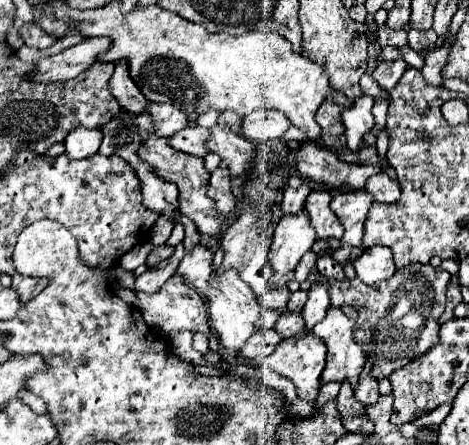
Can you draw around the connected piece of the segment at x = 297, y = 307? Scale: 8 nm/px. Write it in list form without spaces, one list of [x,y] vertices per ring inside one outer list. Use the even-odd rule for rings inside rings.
[[[295,291],[295,293],[291,293],[291,297],[289,297],[289,301],[287,301],[287,311],[291,311],[291,313],[301,313],[305,301],[307,301],[307,293],[305,293],[305,291]]]

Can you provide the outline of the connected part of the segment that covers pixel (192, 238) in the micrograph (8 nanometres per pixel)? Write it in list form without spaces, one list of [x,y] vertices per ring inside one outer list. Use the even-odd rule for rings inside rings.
[[[181,215],[181,223],[183,223],[183,227],[185,227],[185,239],[183,239],[183,245],[185,245],[185,249],[189,249],[189,251],[191,251],[195,245],[199,245],[201,233],[197,231],[195,223],[193,223],[189,217]]]

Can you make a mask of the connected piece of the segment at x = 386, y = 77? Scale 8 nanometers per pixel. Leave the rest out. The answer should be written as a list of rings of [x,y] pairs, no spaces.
[[[397,59],[397,61],[383,61],[377,65],[377,69],[373,71],[373,79],[385,89],[385,91],[391,91],[397,81],[401,79],[401,75],[405,73],[407,69],[407,63],[403,59]]]

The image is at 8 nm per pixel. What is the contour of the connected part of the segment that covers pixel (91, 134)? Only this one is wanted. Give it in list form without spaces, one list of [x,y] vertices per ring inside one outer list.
[[[77,127],[65,139],[65,147],[67,147],[65,155],[69,155],[69,159],[85,159],[85,157],[91,157],[91,155],[95,155],[99,151],[101,141],[103,141],[101,129]]]

